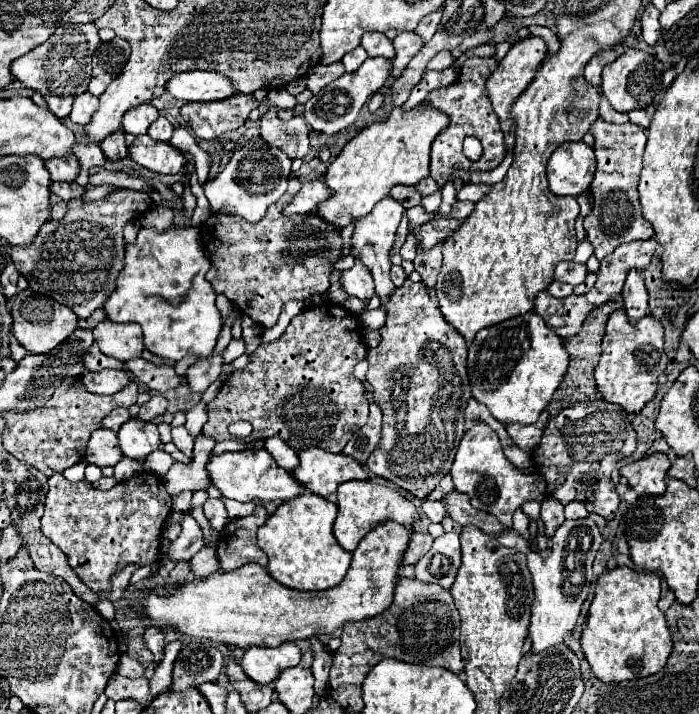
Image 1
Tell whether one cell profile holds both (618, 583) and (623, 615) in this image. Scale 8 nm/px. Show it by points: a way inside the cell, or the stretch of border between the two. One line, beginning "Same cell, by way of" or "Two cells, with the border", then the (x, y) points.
Same cell, by way of (618, 598)

